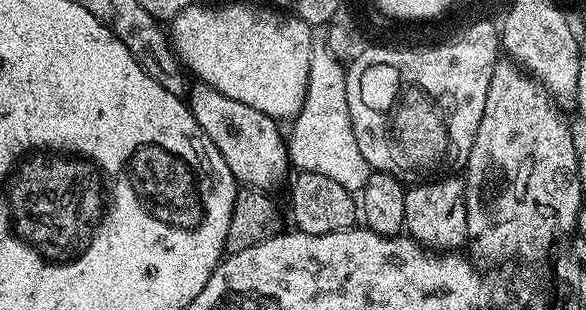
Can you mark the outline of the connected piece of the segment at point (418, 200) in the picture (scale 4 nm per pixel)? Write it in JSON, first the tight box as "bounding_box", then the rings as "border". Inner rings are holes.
{"bounding_box":[403,175,466,251],"border":[[[441,175],[406,188],[403,199],[404,232],[430,251],[455,251],[466,244],[465,182],[457,175]]]}

